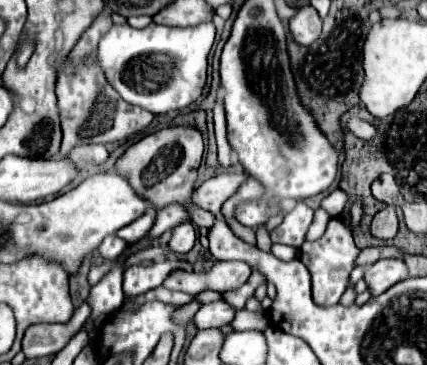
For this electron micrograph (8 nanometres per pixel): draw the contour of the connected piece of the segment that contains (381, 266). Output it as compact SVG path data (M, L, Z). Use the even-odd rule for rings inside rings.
M381 259L365 271L365 281L373 291L373 297L385 293L389 287L393 287L395 283L407 277L409 277L409 269L401 259Z

